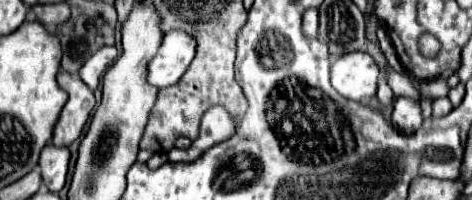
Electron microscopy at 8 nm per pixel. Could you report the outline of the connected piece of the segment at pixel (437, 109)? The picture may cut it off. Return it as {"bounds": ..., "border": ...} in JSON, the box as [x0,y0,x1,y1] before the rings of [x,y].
{"bounds":[432,97,452,117],"border":[[[442,97],[442,99],[434,99],[432,103],[432,115],[434,117],[442,117],[442,115],[448,115],[452,111],[452,103],[448,97]]]}

